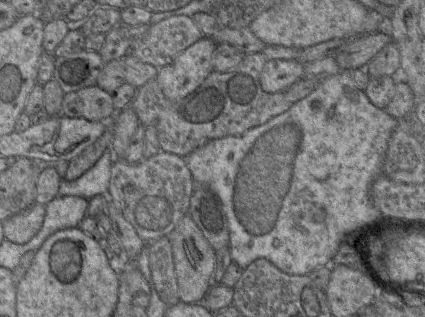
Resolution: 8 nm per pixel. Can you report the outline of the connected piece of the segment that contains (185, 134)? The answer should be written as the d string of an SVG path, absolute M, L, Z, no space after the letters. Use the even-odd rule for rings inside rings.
M262 52L245 54L235 68L227 72L212 70L193 92L178 100L169 100L164 95L158 81L153 78L138 87L129 106L136 113L140 125L155 128L162 151L186 157L210 140L229 135L240 135L252 127L264 124L290 108L292 103L286 98L283 91L268 93L261 88L260 73L267 60Z

